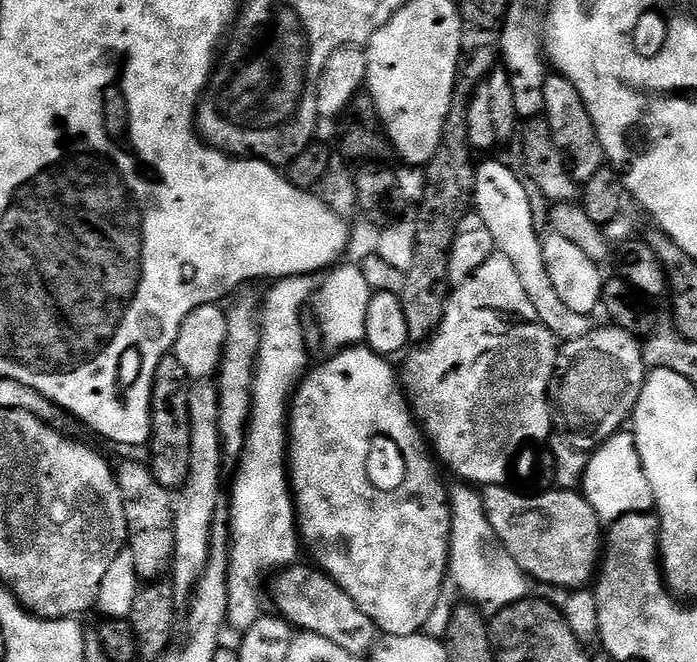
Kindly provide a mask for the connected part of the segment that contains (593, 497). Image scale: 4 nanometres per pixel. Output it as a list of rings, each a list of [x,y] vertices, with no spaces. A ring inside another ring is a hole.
[[[631,431],[615,432],[607,442],[589,455],[582,493],[597,512],[597,518],[601,522],[611,522],[635,512],[651,513],[653,511],[652,487],[644,473],[644,467],[636,449],[636,438]]]

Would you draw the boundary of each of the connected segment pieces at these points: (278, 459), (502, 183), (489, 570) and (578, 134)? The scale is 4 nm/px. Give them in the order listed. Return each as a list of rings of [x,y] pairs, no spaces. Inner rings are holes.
[[[289,276],[273,283],[258,316],[260,349],[252,387],[252,419],[248,422],[244,450],[238,460],[240,465],[232,480],[230,532],[234,539],[229,541],[226,622],[237,632],[248,629],[262,615],[260,588],[264,576],[291,567],[299,559],[298,521],[290,491],[290,468],[286,463],[290,452],[288,414],[292,397],[309,367],[308,354],[316,362],[326,352],[316,311],[310,306],[304,308],[314,292],[312,282],[306,276]],[[260,535],[264,535],[265,546],[273,548],[273,552],[256,548]]]
[[[488,160],[476,165],[476,191],[474,193],[475,215],[486,222],[486,230],[494,234],[496,252],[510,258],[514,271],[518,274],[526,295],[538,314],[538,318],[551,330],[557,341],[567,342],[582,338],[591,332],[594,324],[582,314],[574,314],[562,298],[558,298],[558,290],[554,290],[554,282],[550,282],[550,274],[546,274],[546,262],[542,258],[541,233],[536,233],[536,216],[532,213],[532,200],[528,197],[530,188],[523,179],[516,177],[512,168],[507,168],[500,160]]]
[[[457,483],[456,489],[450,492],[450,511],[452,513],[452,530],[448,537],[448,570],[446,573],[446,583],[440,594],[440,601],[434,606],[434,614],[430,614],[430,618],[426,622],[423,631],[427,635],[437,638],[444,638],[447,634],[447,627],[450,626],[453,609],[458,604],[456,595],[461,592],[465,601],[471,602],[476,606],[483,606],[485,609],[499,610],[510,606],[514,602],[525,599],[529,595],[528,585],[530,580],[524,574],[522,569],[510,560],[508,556],[499,554],[495,556],[492,553],[494,547],[493,532],[487,522],[487,514],[484,513],[481,493],[475,487],[469,486],[467,483]]]
[[[550,74],[544,79],[542,98],[544,99],[543,119],[547,120],[550,126],[554,142],[558,142],[558,150],[568,163],[570,174],[577,182],[594,178],[598,170],[606,167],[606,157],[594,122],[590,118],[590,110],[586,110],[586,102],[582,102],[574,82],[570,82],[570,78],[562,75]]]

